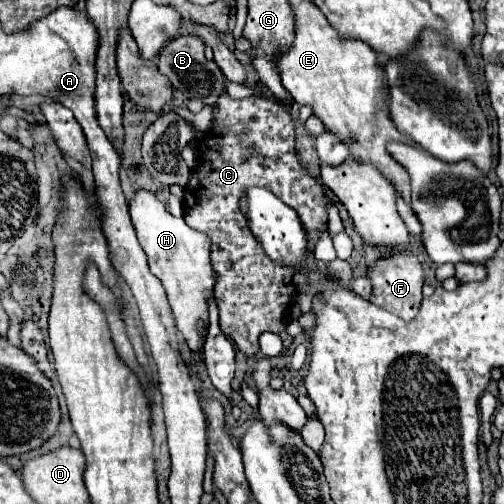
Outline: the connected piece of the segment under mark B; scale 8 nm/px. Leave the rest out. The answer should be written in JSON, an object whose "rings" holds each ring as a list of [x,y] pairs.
{"rings":[[[176,36],[176,38],[172,38],[160,50],[156,64],[158,64],[160,74],[164,74],[170,80],[172,88],[182,92],[186,98],[196,98],[196,100],[202,100],[208,106],[214,106],[216,100],[220,98],[222,90],[224,90],[224,82],[226,82],[224,74],[220,72],[216,62],[208,62],[204,58],[204,44],[196,36]]]}

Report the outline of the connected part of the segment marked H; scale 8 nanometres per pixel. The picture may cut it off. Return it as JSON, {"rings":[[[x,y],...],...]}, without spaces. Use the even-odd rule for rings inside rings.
{"rings":[[[138,190],[136,198],[130,202],[130,216],[136,228],[140,246],[148,258],[150,272],[162,282],[166,288],[176,326],[184,336],[186,344],[192,352],[202,356],[204,338],[202,330],[208,330],[208,302],[214,296],[216,272],[210,264],[210,238],[202,232],[190,228],[184,220],[174,218],[166,206],[156,198],[156,194]]]}

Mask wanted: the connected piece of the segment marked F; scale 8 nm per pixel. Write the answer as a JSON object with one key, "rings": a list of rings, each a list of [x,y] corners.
{"rings":[[[394,254],[388,258],[378,258],[368,266],[368,278],[372,280],[372,296],[370,302],[398,314],[402,320],[412,320],[422,302],[422,286],[424,286],[424,270],[420,260],[414,254]]]}

